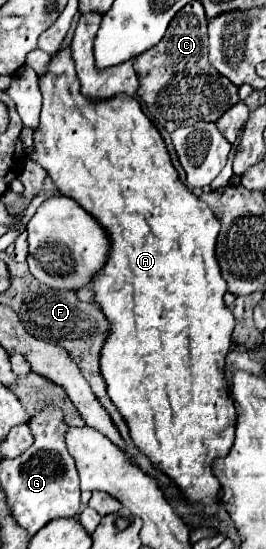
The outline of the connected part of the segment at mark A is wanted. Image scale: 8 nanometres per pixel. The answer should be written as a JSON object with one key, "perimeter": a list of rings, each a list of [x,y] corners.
{"perimeter":[[[61,48],[57,54],[51,56],[51,62],[47,64],[47,72],[43,76],[39,76],[39,88],[43,92],[43,108],[41,108],[39,126],[33,130],[35,148],[33,148],[33,152],[27,154],[27,160],[43,166],[47,170],[47,174],[51,176],[51,180],[55,182],[57,190],[63,196],[77,200],[77,204],[81,204],[89,214],[93,214],[97,218],[97,222],[101,222],[101,226],[109,232],[111,242],[113,242],[107,266],[97,274],[97,278],[93,282],[95,302],[101,306],[101,310],[107,314],[107,318],[111,318],[111,334],[107,336],[107,342],[105,342],[103,354],[101,354],[101,370],[103,370],[103,378],[107,382],[107,392],[109,392],[113,404],[121,410],[123,418],[127,420],[135,446],[141,448],[151,458],[153,466],[157,466],[167,476],[171,476],[173,482],[183,490],[183,494],[191,502],[203,504],[205,514],[215,514],[217,500],[219,500],[217,496],[219,496],[221,486],[211,470],[211,464],[217,456],[227,454],[227,450],[231,448],[231,442],[233,442],[233,432],[235,432],[235,406],[231,402],[231,396],[227,392],[223,392],[227,388],[227,382],[223,378],[223,366],[225,366],[225,356],[231,350],[231,332],[235,326],[235,318],[223,302],[227,284],[221,278],[219,264],[215,262],[215,240],[217,240],[217,234],[221,228],[219,220],[215,218],[211,208],[207,204],[199,202],[199,198],[193,192],[189,192],[185,188],[185,184],[179,180],[179,174],[171,164],[171,156],[167,152],[167,146],[165,146],[159,130],[143,114],[141,104],[133,96],[117,94],[107,100],[91,100],[81,92],[81,84],[75,74],[75,62],[71,56],[71,48]]]}

